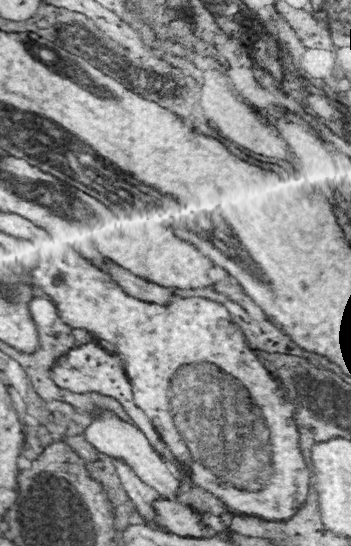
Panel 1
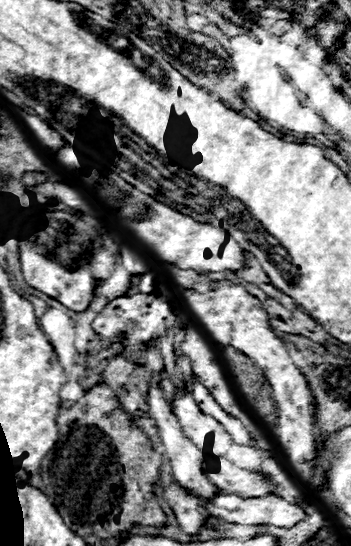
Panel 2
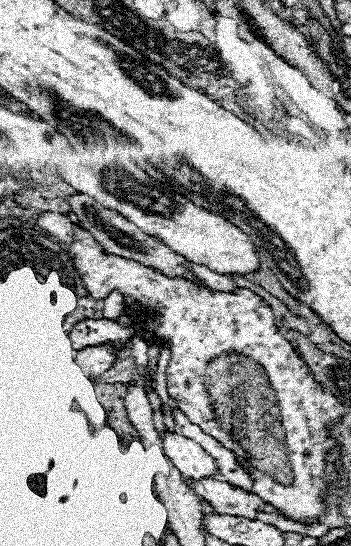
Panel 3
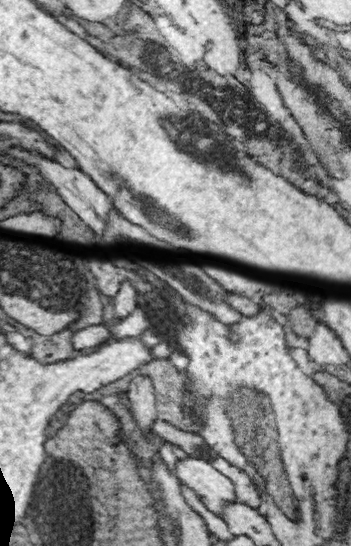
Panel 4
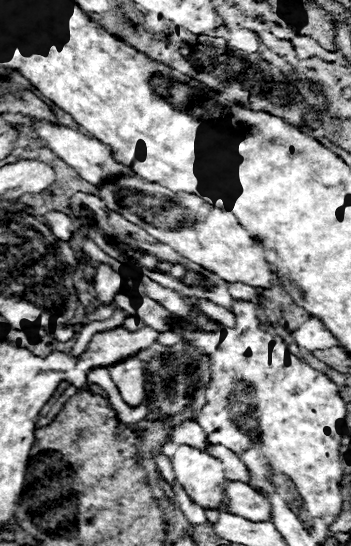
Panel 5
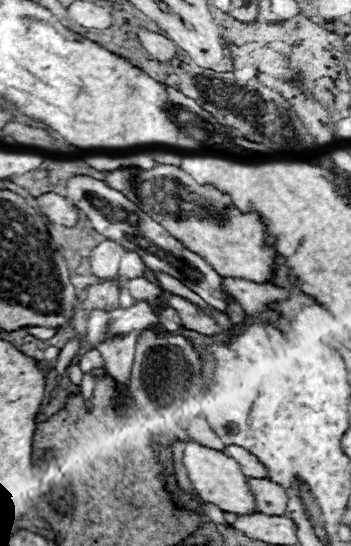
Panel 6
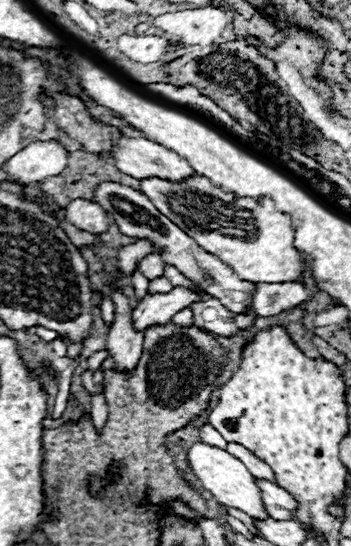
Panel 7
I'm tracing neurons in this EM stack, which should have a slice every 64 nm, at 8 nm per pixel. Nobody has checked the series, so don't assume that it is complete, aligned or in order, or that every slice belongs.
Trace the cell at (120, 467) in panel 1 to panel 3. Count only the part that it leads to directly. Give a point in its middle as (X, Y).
(182, 507)

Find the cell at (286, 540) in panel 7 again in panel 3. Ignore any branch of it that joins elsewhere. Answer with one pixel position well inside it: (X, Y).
(234, 530)

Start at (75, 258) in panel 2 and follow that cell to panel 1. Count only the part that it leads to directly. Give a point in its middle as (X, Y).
(3, 303)

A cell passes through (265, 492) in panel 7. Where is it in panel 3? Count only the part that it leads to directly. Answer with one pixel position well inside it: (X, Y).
(226, 500)

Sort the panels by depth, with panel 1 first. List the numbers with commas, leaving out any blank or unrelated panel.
1, 2, 3, 4, 5, 6, 7

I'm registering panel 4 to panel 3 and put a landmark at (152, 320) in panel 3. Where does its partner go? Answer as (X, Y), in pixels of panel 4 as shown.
(164, 334)

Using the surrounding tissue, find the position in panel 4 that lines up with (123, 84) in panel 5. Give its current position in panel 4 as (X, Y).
(146, 134)

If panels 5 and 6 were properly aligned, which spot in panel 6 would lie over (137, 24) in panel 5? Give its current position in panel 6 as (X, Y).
(144, 41)

